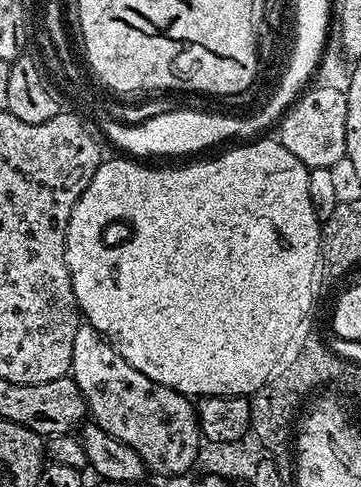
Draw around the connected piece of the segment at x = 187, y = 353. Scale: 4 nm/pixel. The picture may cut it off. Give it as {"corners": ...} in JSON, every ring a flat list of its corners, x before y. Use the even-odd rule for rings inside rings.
{"corners":[[262,139,253,140,251,143,240,143,244,145,230,150,229,153,222,154,221,157,214,158,213,161,200,161,197,165,184,165,181,169,151,169,148,165,139,165,136,162,139,160,136,159,124,159,128,161,101,160,90,187,86,187,86,191,82,191,78,203,74,203,74,211,70,211,70,223,66,227,66,263,69,271,72,272,72,286,76,296,76,305,80,309,83,320,87,324,94,326,118,351,118,355,122,355,122,359,126,359,126,363,130,363,130,367,142,371,142,375,154,379,154,383,162,383,166,387,184,394,189,399,199,399,201,397,248,397,256,393,258,387,262,387,262,383,266,383,266,378,270,376,270,371,274,371,274,366,282,359,282,351,286,347,290,347,290,339,294,339,298,335,298,329,303,327,309,320,308,312,312,309,312,284,316,281,316,273,318,277,318,266,321,264,320,239,322,236,321,218,317,217,314,207,310,203,309,168,307,165,303,165,294,155,290,155,290,151,282,148,279,140,260,140],[118,217,129,218,135,224,136,238,129,245,123,245,121,249,104,249,104,245,100,245,100,229,106,222]]}

